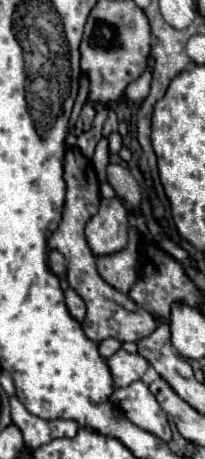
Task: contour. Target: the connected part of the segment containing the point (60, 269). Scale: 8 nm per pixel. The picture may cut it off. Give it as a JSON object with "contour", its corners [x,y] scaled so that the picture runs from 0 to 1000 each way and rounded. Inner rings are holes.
{"contour":[[[254,547],[254,551],[244,551],[244,586],[254,586],[293,608],[322,608],[322,573],[312,573],[312,560],[302,560],[283,547]]]}

